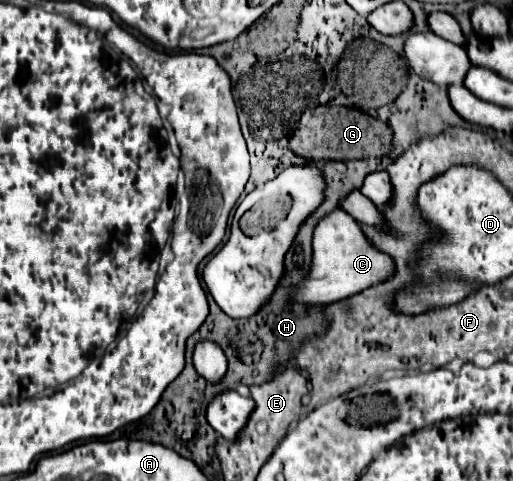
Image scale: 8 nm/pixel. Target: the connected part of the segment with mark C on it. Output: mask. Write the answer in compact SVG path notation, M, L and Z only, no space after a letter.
M336 209L324 217L314 231L314 257L312 269L304 283L298 287L298 297L308 303L336 303L376 287L396 273L394 259L380 251L362 231L360 223L352 219L344 209Z

